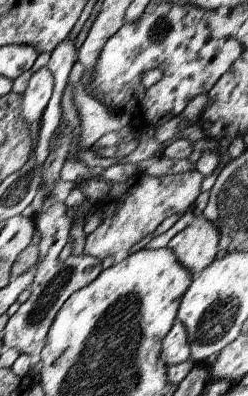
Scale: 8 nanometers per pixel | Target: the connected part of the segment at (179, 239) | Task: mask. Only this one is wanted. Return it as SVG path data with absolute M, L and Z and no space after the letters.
M200 215L174 235L167 246L175 253L178 261L196 277L215 260L220 237L221 233L214 224Z

